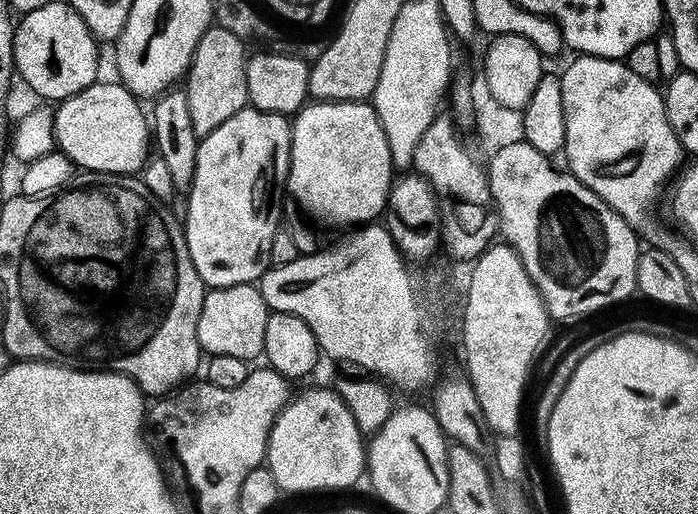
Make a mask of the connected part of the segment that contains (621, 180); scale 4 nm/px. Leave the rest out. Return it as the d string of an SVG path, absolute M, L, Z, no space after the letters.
M577 55L560 76L562 110L566 114L566 142L562 153L568 159L567 171L576 176L602 202L614 209L634 229L643 230L652 216L652 207L666 185L681 167L682 149L666 118L664 97L653 81L638 78L623 59L607 60L601 56Z

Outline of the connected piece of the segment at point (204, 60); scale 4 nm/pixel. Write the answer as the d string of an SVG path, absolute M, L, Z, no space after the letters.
M213 26L205 32L192 55L192 64L186 73L186 91L190 106L190 122L194 122L197 136L209 136L226 118L238 114L249 107L248 87L246 86L246 66L249 53L244 52L245 41L230 30Z

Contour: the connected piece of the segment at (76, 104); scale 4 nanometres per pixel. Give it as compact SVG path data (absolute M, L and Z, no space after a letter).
M119 82L91 84L86 90L55 105L52 121L55 147L69 156L85 173L108 172L111 176L130 176L148 160L150 120L140 109L141 101Z

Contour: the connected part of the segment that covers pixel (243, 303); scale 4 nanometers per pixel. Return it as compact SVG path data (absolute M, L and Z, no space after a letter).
M239 284L238 286L226 286L225 288L213 288L205 291L202 314L198 314L198 342L201 349L208 356L231 354L233 358L242 358L249 362L255 361L255 356L259 357L264 351L269 311L269 306L262 298L256 284Z

